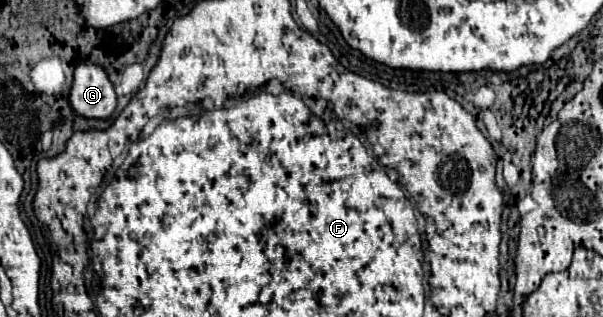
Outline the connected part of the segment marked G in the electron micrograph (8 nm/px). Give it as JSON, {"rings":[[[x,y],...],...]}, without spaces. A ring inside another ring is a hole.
{"rings":[[[86,63],[76,65],[74,83],[70,89],[70,103],[82,117],[110,117],[116,109],[116,91],[106,69]]]}

